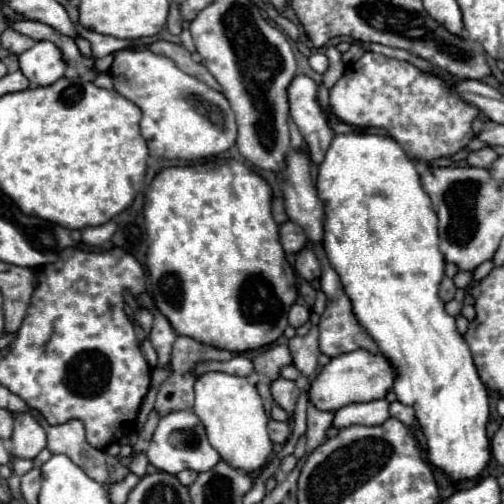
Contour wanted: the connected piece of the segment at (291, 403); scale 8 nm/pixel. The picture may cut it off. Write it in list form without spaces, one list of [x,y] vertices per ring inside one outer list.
[[[278,377],[278,379],[272,381],[270,389],[272,389],[274,401],[276,401],[288,415],[292,415],[292,411],[294,411],[294,407],[296,407],[296,401],[298,401],[298,395],[300,395],[300,389],[296,387],[296,383],[294,383],[294,381],[288,381],[288,379],[284,379],[284,377]]]

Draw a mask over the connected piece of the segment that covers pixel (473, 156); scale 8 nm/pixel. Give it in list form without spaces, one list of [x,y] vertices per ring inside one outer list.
[[[484,147],[480,151],[470,151],[470,155],[468,155],[468,163],[472,167],[482,167],[482,169],[490,169],[496,159],[498,159],[498,153],[492,147]]]

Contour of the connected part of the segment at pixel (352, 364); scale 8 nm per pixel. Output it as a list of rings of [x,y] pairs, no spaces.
[[[358,349],[352,353],[332,357],[330,363],[324,365],[322,371],[312,379],[308,399],[320,411],[336,411],[350,403],[384,399],[388,389],[392,387],[392,379],[394,379],[394,369],[384,359],[384,355],[372,355],[366,353],[364,349]]]

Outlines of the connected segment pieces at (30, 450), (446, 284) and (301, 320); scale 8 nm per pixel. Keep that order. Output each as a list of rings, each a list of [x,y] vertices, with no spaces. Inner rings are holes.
[[[18,413],[14,417],[14,435],[10,451],[14,457],[34,459],[46,447],[44,427],[32,413]]]
[[[444,277],[442,285],[440,285],[440,297],[442,297],[442,301],[444,301],[444,303],[448,303],[450,299],[454,299],[454,291],[456,291],[454,281],[452,281],[450,277]]]
[[[294,303],[294,305],[290,307],[290,311],[288,311],[288,323],[290,323],[292,327],[300,327],[300,325],[304,325],[304,323],[308,321],[308,317],[310,317],[308,307],[298,305],[298,303]]]

